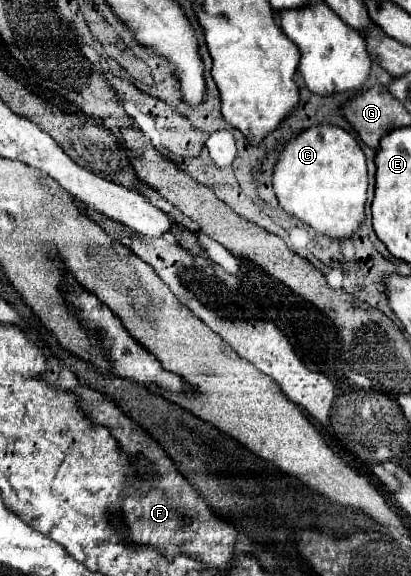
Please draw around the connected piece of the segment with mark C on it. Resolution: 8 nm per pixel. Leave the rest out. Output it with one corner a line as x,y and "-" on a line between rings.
316,125
292,137
274,165
272,185
286,213
332,239
350,239
364,219
366,157
358,141
342,127

